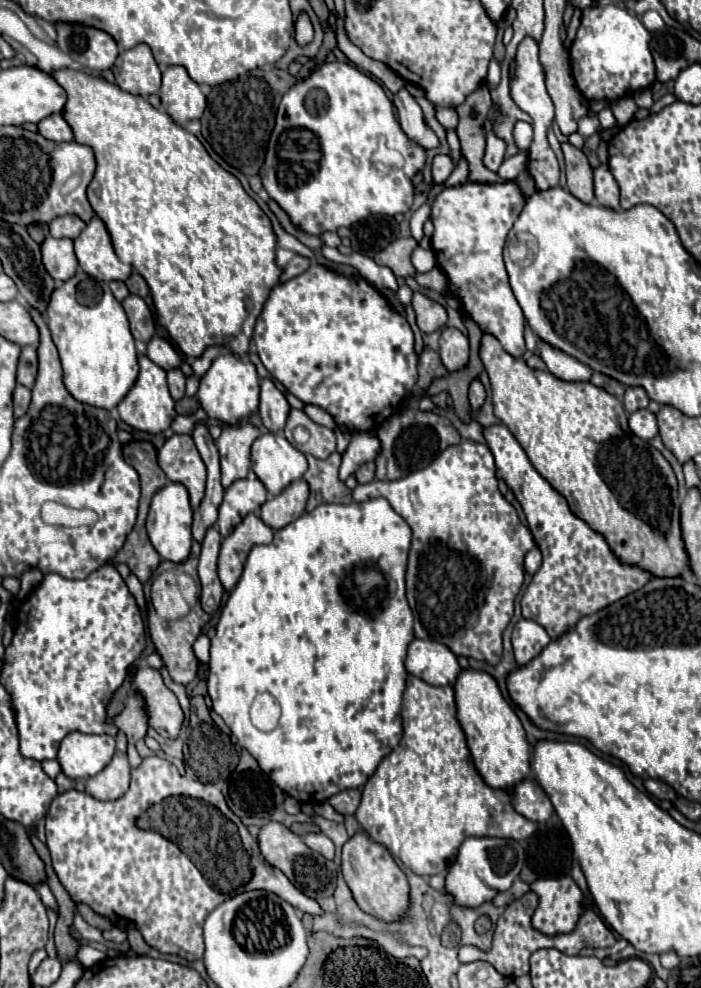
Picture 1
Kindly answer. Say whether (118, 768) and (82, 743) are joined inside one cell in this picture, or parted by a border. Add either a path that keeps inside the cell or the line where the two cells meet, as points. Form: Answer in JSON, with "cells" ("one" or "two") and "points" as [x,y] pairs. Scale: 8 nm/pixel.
{"cells":"two","points":[[85,781],[88,778],[91,778],[92,776],[96,776],[96,774],[99,774],[112,761],[112,758],[115,754],[114,736]]}

